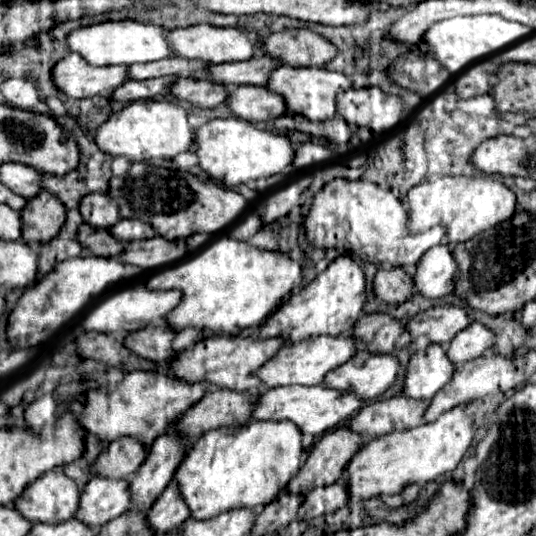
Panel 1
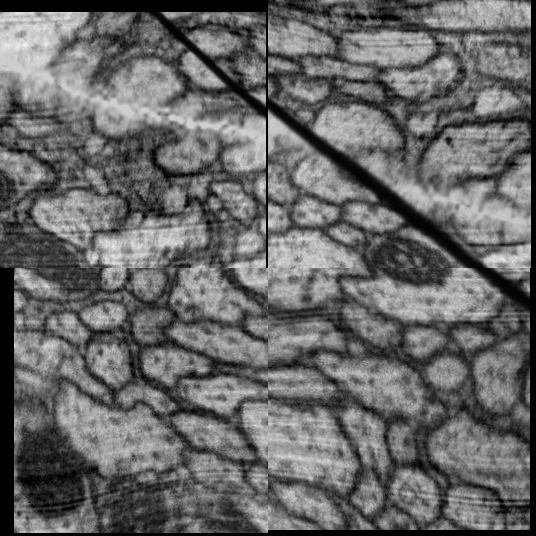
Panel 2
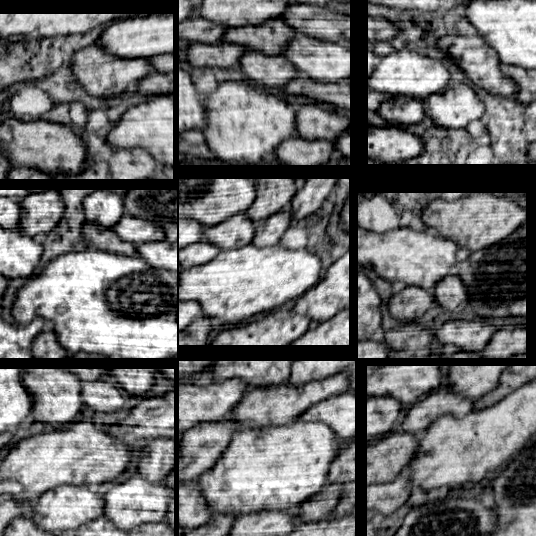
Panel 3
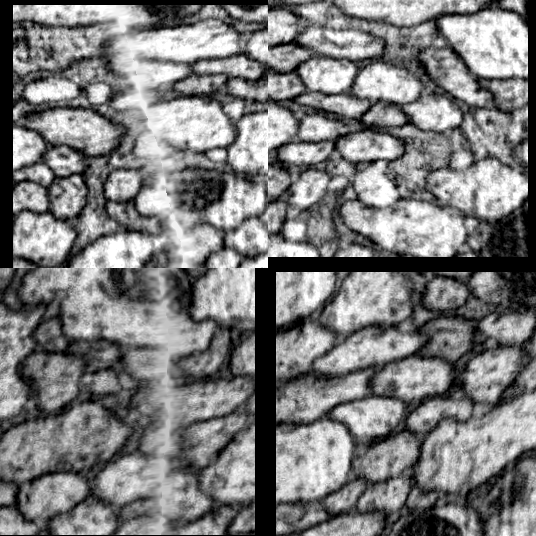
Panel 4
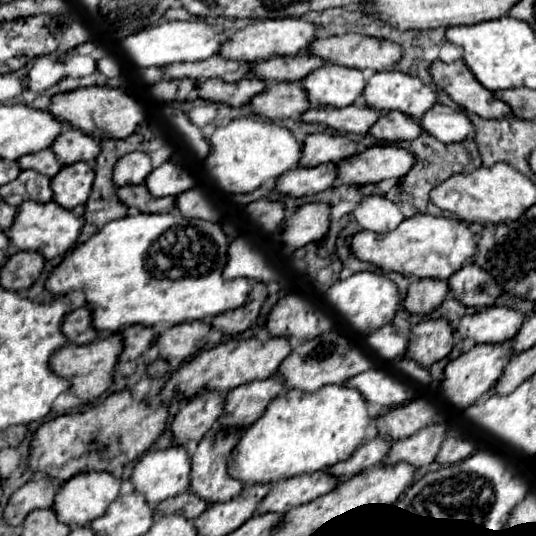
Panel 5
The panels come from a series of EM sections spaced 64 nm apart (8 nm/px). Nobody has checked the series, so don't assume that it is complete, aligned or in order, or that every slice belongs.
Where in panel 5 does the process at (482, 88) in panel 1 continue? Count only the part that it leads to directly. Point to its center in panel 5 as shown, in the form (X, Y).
(524, 105)

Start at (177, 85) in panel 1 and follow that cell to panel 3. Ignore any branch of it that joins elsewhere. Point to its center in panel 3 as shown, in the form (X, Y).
(226, 55)

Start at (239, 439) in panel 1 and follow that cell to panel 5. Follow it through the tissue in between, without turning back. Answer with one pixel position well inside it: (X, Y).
(298, 435)

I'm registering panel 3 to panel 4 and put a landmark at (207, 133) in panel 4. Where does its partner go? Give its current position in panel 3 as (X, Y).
(187, 110)

